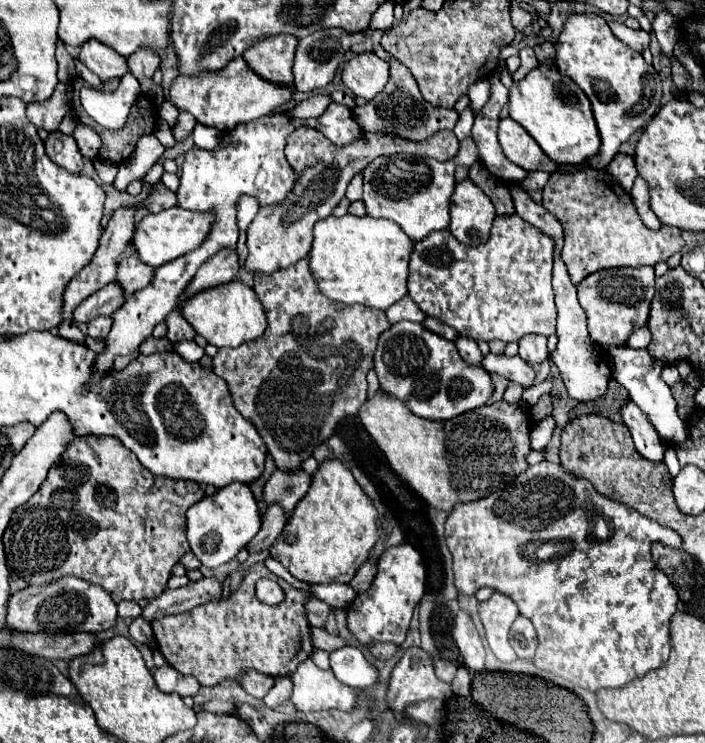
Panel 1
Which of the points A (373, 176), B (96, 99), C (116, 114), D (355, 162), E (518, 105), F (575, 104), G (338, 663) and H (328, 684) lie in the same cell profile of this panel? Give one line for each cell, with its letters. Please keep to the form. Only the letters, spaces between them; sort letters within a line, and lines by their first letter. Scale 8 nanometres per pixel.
A
B C
D
E F
G
H

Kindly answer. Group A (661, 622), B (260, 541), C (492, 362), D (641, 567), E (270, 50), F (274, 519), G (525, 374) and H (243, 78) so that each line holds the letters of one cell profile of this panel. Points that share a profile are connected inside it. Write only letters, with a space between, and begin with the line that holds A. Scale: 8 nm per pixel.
A D
B F
C G
E
H

